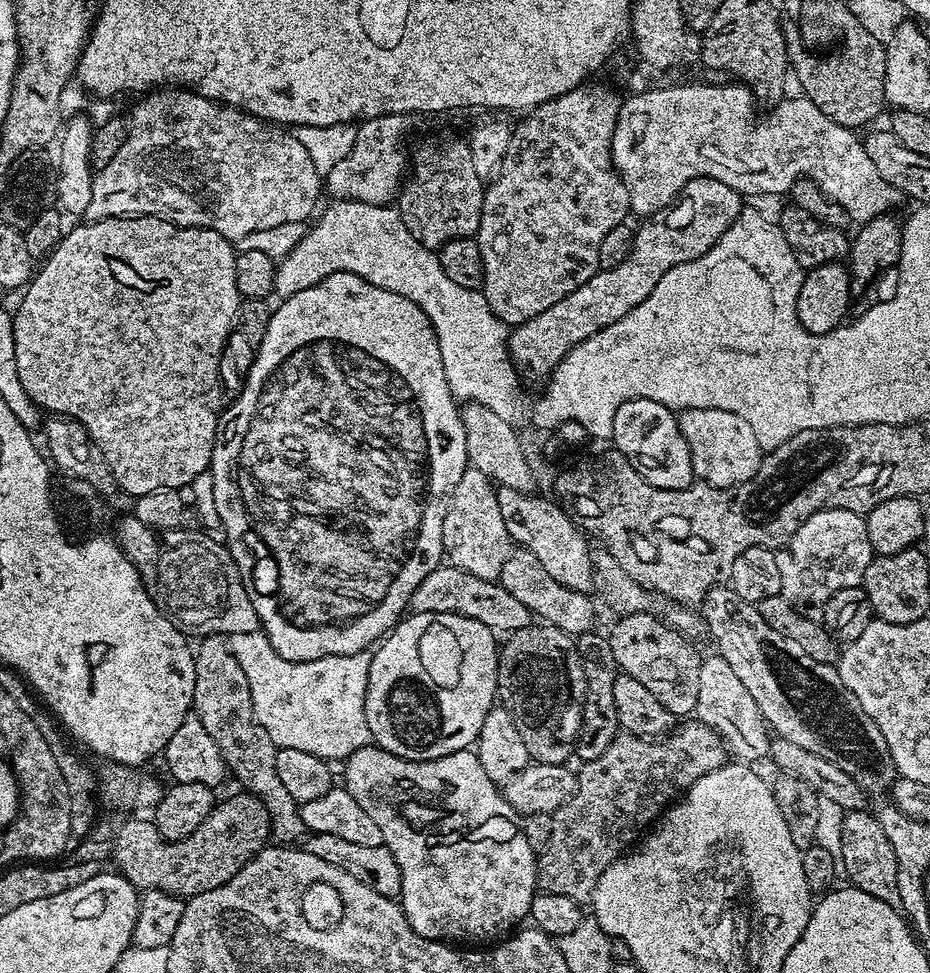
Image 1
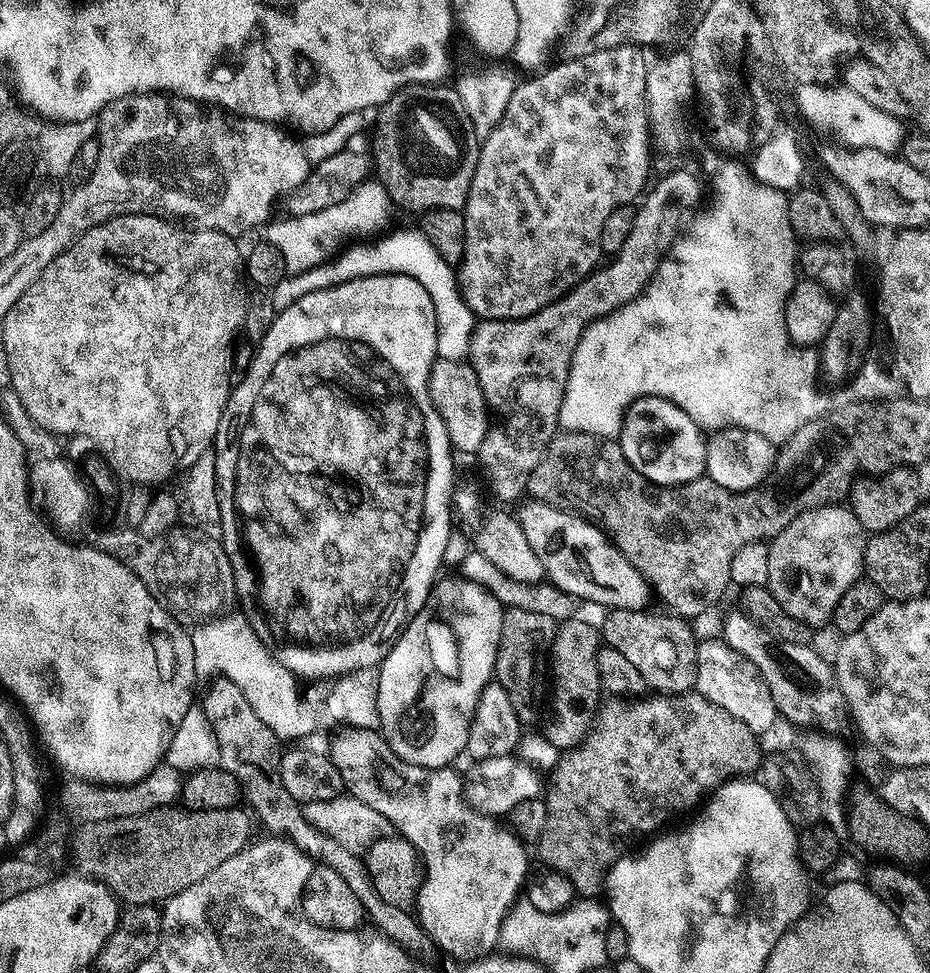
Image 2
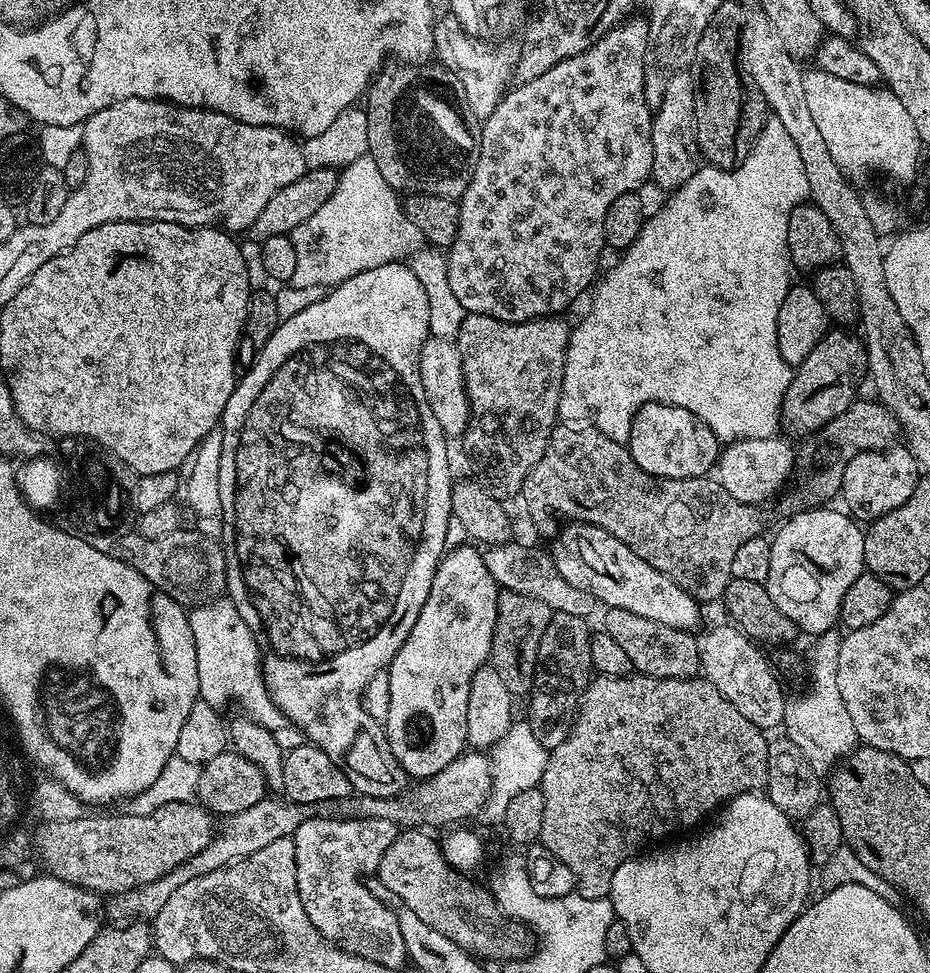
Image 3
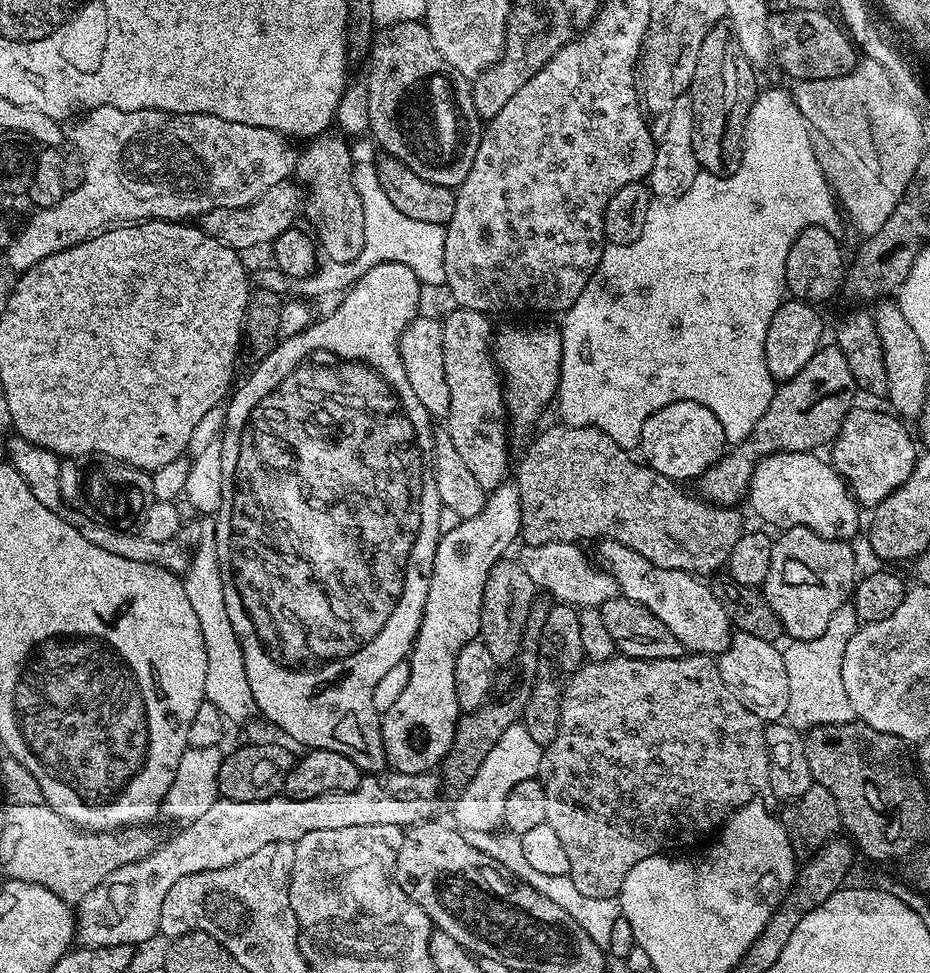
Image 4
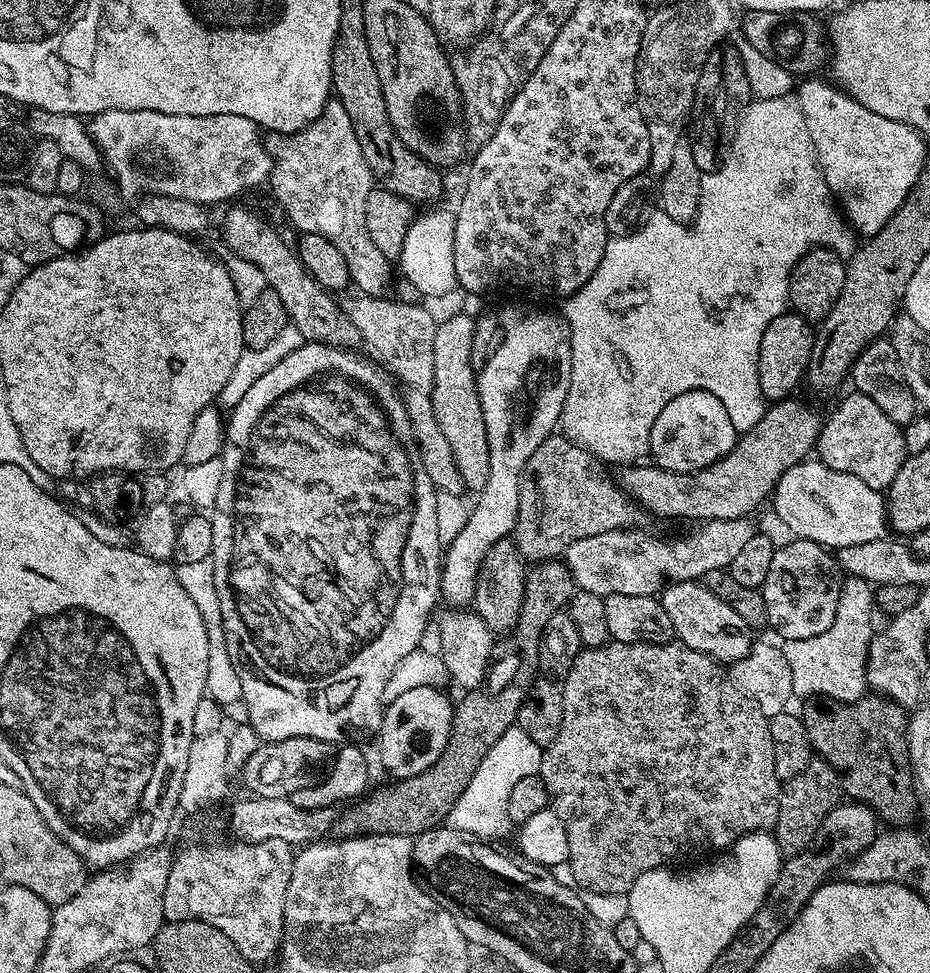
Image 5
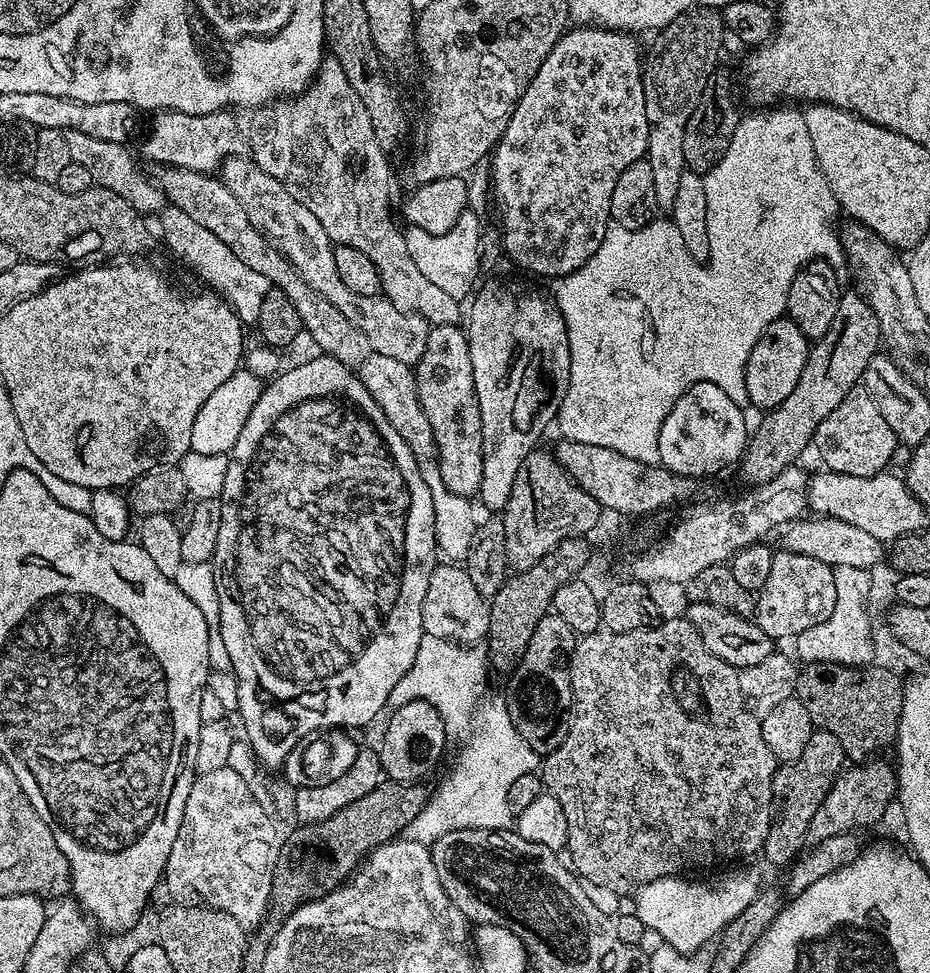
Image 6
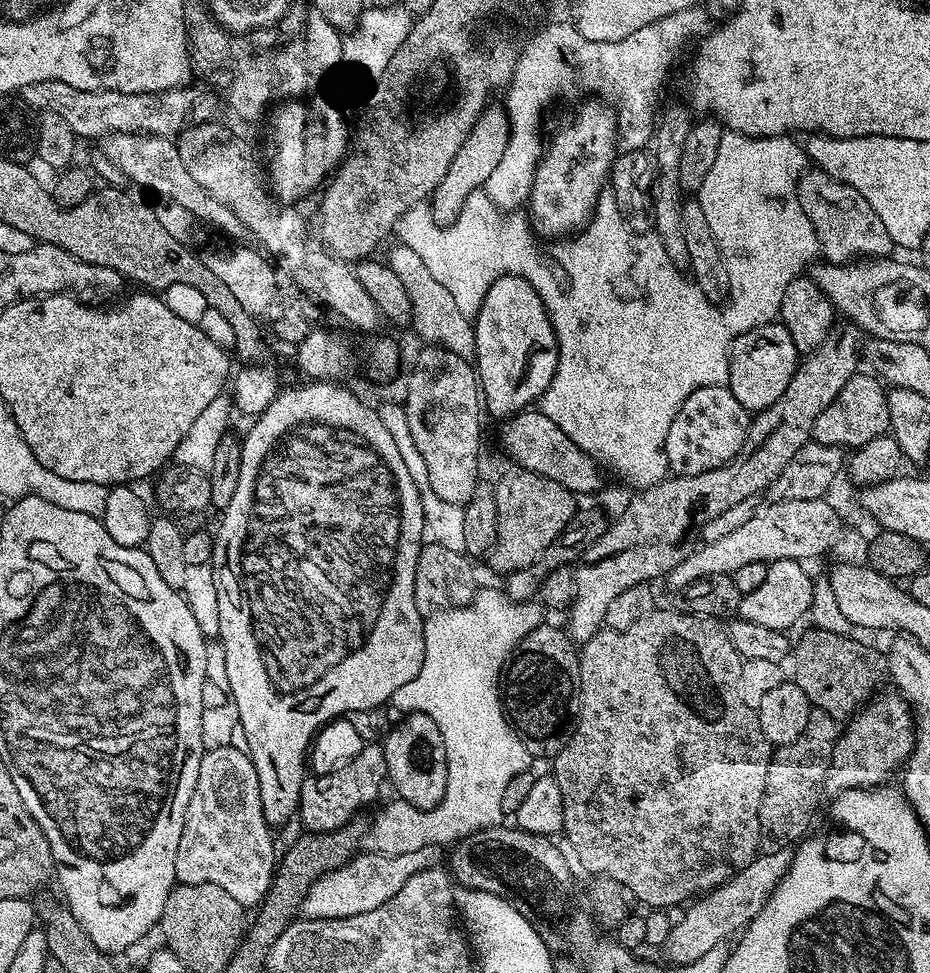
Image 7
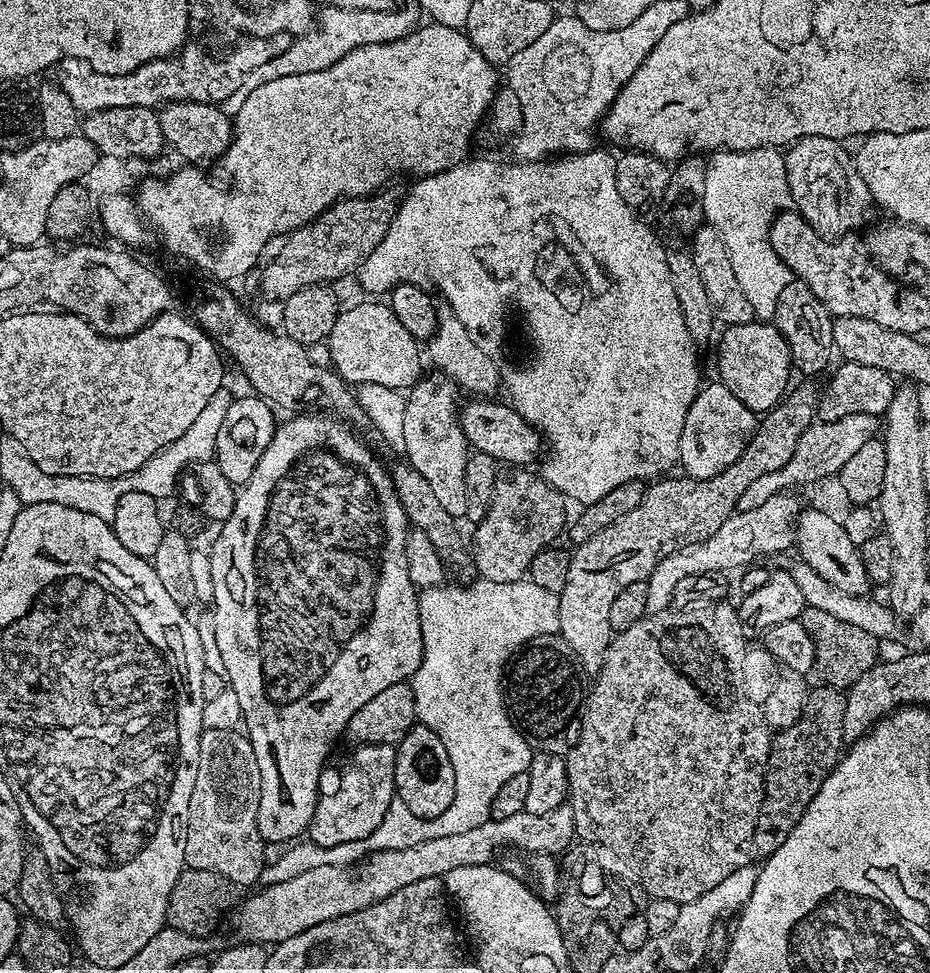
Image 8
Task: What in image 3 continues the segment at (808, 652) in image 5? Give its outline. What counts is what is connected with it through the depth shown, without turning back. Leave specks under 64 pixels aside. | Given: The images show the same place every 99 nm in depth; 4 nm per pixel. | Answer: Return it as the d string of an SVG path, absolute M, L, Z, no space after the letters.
M833 630L815 637L812 657L808 664L806 660L806 672L812 675L812 685L808 692L793 700L791 697L784 706L783 735L802 750L806 762L817 774L827 773L845 756L852 755L858 744L854 722L850 722L850 710L846 710L846 702L842 702L842 694L838 694L838 654L842 639L841 633L838 633Z

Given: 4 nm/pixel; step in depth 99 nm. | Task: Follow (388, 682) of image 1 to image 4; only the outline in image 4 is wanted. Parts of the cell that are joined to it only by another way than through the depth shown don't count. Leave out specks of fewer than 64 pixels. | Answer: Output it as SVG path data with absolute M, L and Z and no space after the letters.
M509 478L488 493L488 501L482 508L482 514L476 514L469 520L462 520L458 526L454 526L454 530L445 532L440 537L434 554L434 566L424 607L424 617L408 660L410 678L406 682L406 690L398 694L398 702L394 702L394 706L390 706L390 710L383 713L380 725L380 737L384 740L384 755L387 763L395 771L406 774L431 772L443 761L444 755L448 753L454 742L456 723L462 715L458 706L458 690L454 686L456 655L460 653L464 644L473 643L480 635L482 594L486 590L488 571L499 560L505 559L507 552L504 551L515 540L521 539L521 506L522 498L518 486L515 479Z

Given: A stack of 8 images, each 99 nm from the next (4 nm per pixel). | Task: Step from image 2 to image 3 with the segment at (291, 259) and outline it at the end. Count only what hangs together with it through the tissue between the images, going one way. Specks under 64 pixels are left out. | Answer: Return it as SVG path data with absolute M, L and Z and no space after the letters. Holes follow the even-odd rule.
M370 155L354 158L339 173L334 194L290 235L296 259L291 287L321 290L331 290L374 266L403 261L425 243L412 217L405 214L401 197L382 178L378 162ZM332 268L337 272L335 278L328 276Z

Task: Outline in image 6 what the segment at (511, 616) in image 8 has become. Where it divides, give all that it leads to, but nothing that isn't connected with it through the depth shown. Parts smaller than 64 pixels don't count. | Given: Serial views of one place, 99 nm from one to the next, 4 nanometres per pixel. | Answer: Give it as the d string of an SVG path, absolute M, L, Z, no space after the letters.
M424 636L418 646L418 654L414 658L414 666L406 670L406 674L390 690L388 708L395 710L406 706L406 702L425 700L438 710L444 723L444 734L449 745L456 744L456 765L452 773L445 778L437 790L436 796L427 799L424 809L410 822L406 830L407 839L432 845L442 834L450 834L450 830L466 830L467 828L485 828L486 830L508 830L513 827L514 814L508 805L510 786L522 774L536 772L541 767L541 757L533 748L526 746L522 734L514 730L514 722L510 722L508 706L503 702L488 704L488 672L490 661L483 651L476 646L465 646L451 638L442 636Z

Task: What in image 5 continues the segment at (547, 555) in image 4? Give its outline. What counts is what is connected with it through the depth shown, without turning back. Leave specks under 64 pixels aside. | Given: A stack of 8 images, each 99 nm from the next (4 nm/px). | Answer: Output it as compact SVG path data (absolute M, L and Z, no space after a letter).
M734 518L733 520L709 520L701 523L693 532L685 536L651 536L643 532L643 527L619 528L606 534L590 534L586 538L578 538L578 542L570 542L570 546L562 554L562 563L568 568L577 589L581 592L609 596L610 594L642 594L656 596L665 587L666 581L677 580L703 581L710 570L719 568L727 570L730 562L750 542L754 535L753 521L748 518Z

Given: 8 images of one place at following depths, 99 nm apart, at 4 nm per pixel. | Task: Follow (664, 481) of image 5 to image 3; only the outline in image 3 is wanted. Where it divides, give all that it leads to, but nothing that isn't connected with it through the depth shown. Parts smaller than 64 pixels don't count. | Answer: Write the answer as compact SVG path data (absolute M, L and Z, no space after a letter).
M836 326L806 354L806 358L793 371L784 401L780 406L780 419L783 427L792 432L816 432L828 422L834 422L842 410L849 408L858 398L856 387L860 379L865 379L868 370L868 349L863 339L852 330Z

